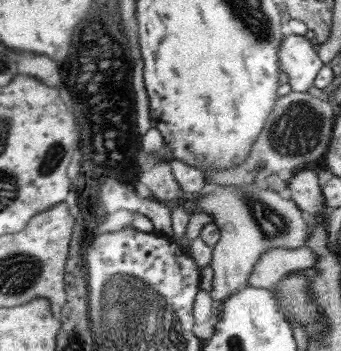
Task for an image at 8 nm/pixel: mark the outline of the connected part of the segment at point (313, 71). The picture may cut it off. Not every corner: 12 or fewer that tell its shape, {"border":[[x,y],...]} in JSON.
{"border":[[290,33],[279,58],[291,90],[315,86],[325,65],[309,39]]}

